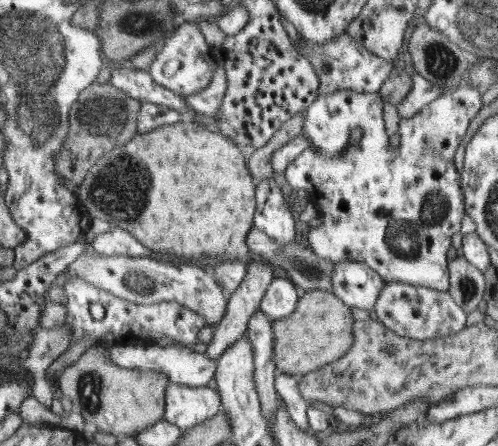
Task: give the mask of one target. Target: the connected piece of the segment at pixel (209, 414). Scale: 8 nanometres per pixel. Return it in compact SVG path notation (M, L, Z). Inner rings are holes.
M171 383L167 389L166 419L184 430L190 430L217 417L225 403L220 391L209 386L194 388Z

